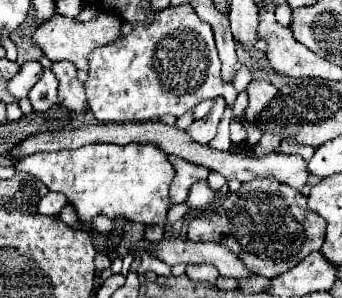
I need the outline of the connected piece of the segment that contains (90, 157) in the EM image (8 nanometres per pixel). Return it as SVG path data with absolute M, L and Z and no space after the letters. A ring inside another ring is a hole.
M136 142L126 146L88 144L74 150L38 152L22 158L16 170L36 176L50 192L62 192L82 222L102 214L110 220L124 218L146 226L156 224L164 230L164 238L172 238L172 226L168 226L166 216L172 206L168 188L174 178L174 166L160 146Z

